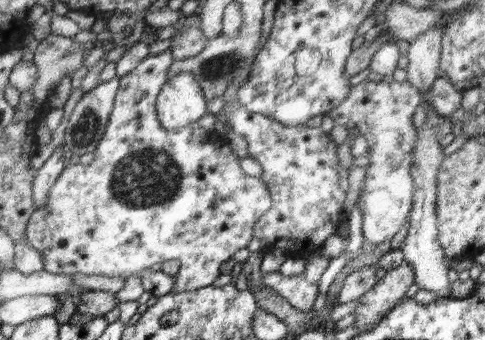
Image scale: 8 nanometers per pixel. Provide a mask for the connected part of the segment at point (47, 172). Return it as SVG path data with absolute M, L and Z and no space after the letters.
M60 144L35 174L32 196L37 208L42 208L46 204L51 187L57 183L59 175L68 166L68 160L63 157L63 150L64 144Z

